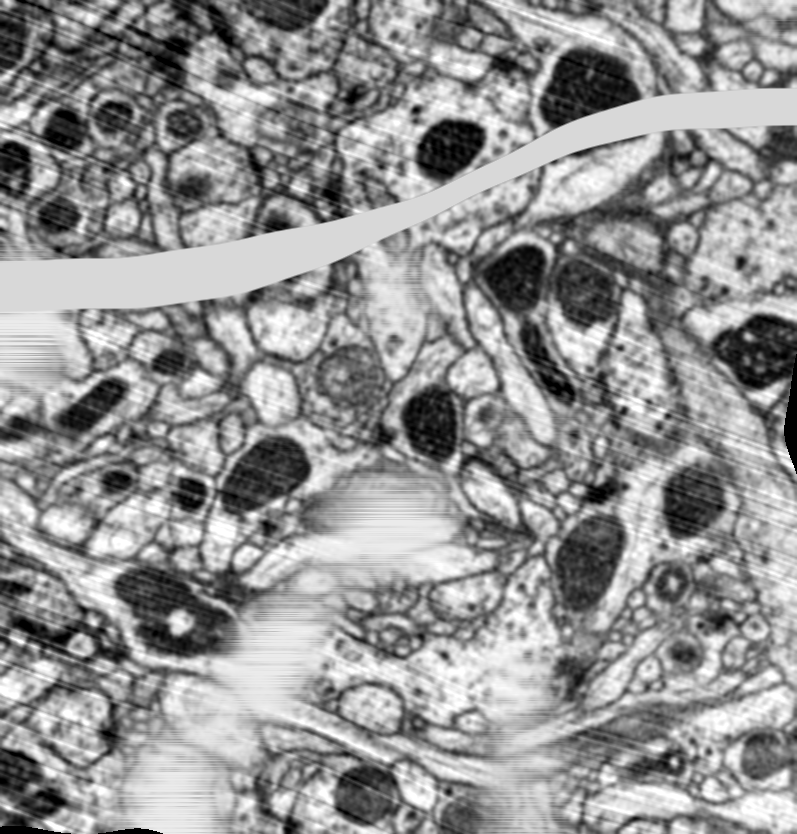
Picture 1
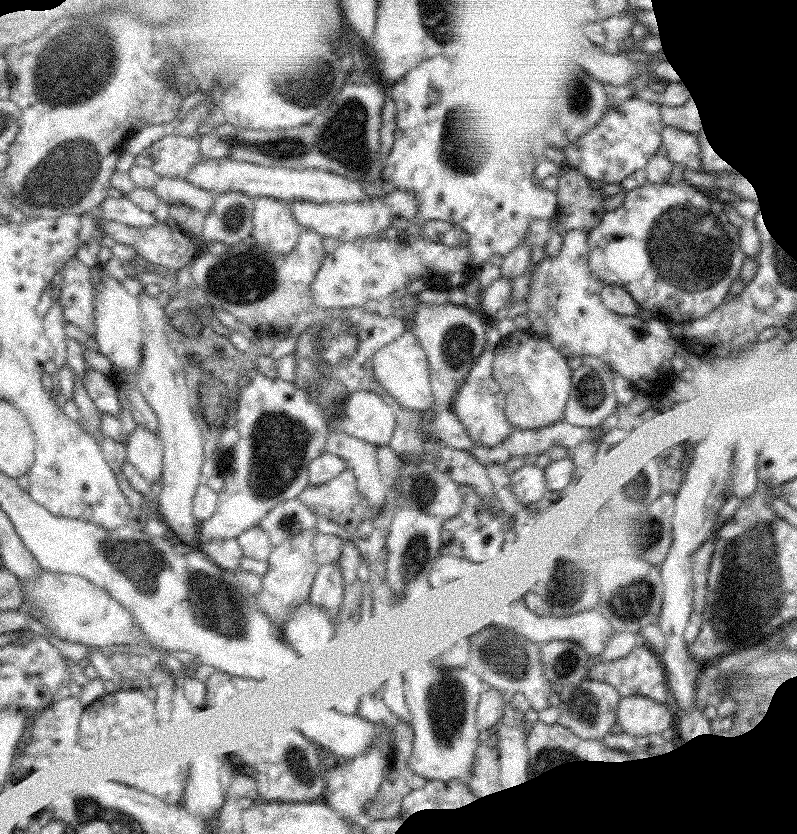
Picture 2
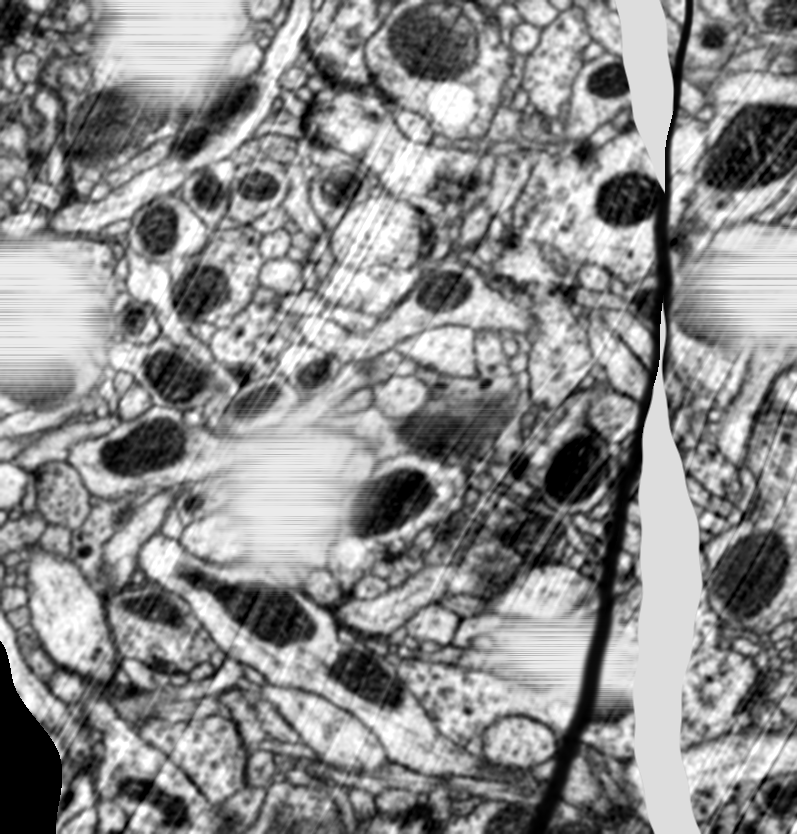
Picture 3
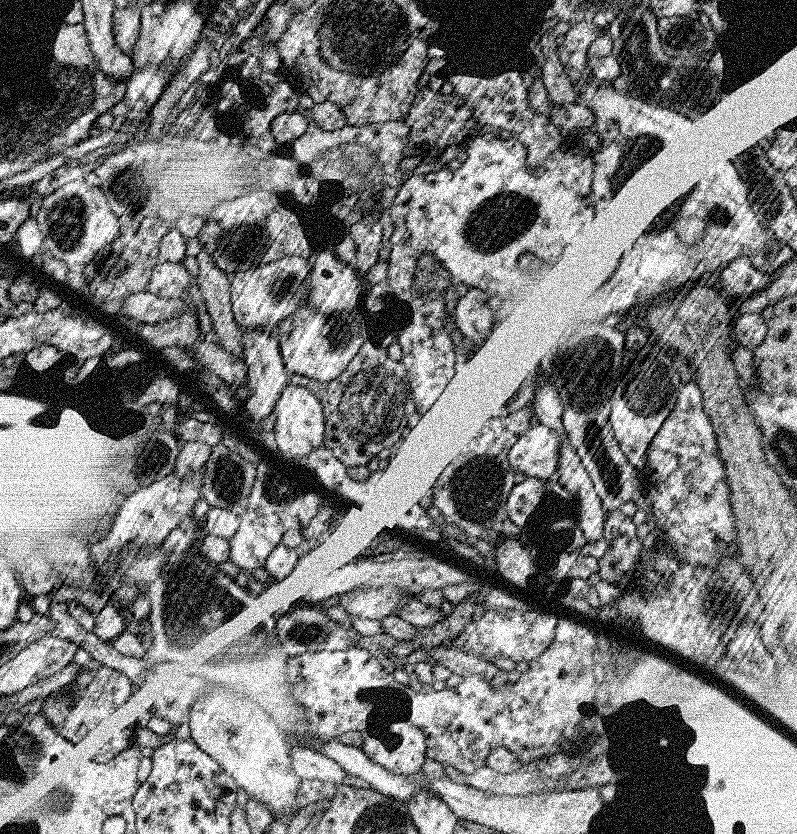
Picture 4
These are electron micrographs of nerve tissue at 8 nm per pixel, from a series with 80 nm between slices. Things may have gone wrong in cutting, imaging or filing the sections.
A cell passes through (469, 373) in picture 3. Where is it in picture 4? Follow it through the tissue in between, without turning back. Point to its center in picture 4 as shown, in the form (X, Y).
(320, 346)

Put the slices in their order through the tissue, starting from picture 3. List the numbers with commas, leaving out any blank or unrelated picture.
3, 2, 1, 4

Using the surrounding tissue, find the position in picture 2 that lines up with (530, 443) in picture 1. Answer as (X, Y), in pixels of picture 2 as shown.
(188, 189)

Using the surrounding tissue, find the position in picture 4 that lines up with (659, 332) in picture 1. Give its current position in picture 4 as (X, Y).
(709, 422)

